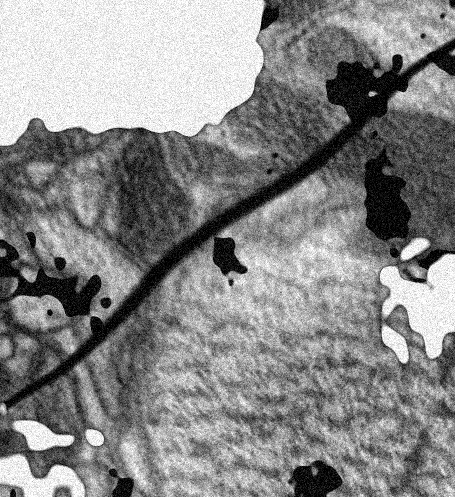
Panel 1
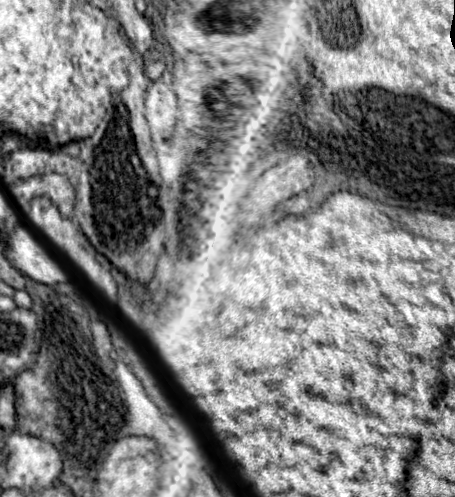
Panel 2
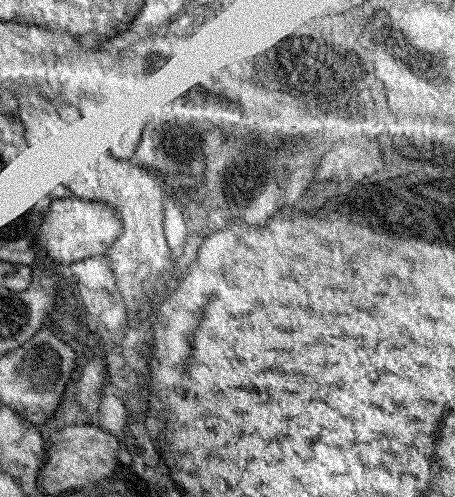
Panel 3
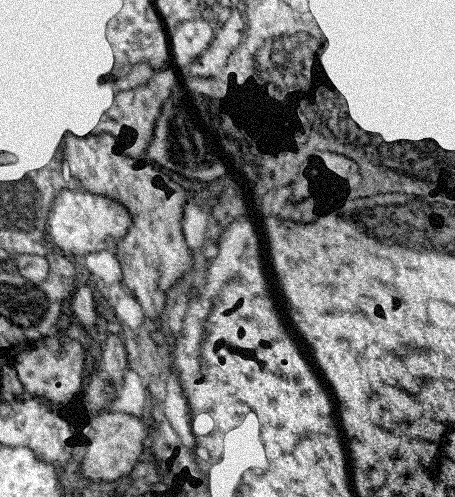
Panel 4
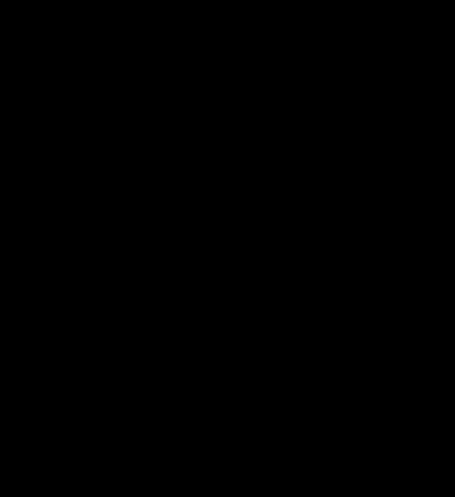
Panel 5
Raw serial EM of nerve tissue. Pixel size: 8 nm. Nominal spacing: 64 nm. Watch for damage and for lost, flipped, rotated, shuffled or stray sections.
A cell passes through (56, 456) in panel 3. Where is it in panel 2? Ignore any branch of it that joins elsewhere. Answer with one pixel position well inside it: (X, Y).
(130, 476)

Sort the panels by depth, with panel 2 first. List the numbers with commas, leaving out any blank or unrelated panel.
2, 1, 4, 3

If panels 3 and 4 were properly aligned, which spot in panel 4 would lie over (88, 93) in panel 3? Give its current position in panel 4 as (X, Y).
(123, 119)

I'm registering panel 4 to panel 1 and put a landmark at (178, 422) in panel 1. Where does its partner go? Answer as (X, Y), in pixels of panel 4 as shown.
(228, 381)

